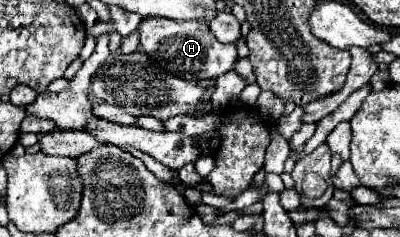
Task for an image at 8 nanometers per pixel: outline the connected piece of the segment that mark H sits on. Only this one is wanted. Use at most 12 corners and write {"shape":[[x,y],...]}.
{"shape":[[140,22],[140,44],[184,80],[234,70],[238,52],[208,24]]}

